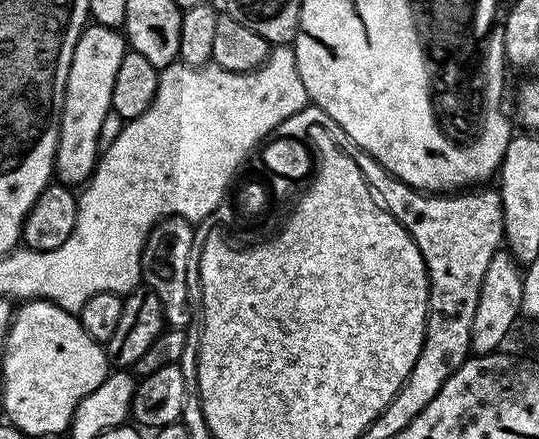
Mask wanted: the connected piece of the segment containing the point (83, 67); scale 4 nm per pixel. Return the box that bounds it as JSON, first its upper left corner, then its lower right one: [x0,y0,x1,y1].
[55,23,129,186]

